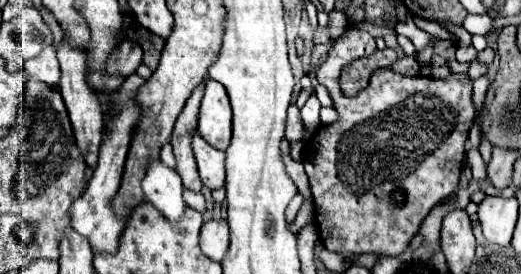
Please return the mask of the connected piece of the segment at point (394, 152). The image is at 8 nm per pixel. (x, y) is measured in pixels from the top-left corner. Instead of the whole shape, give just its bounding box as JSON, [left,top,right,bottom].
[304,31,474,257]

